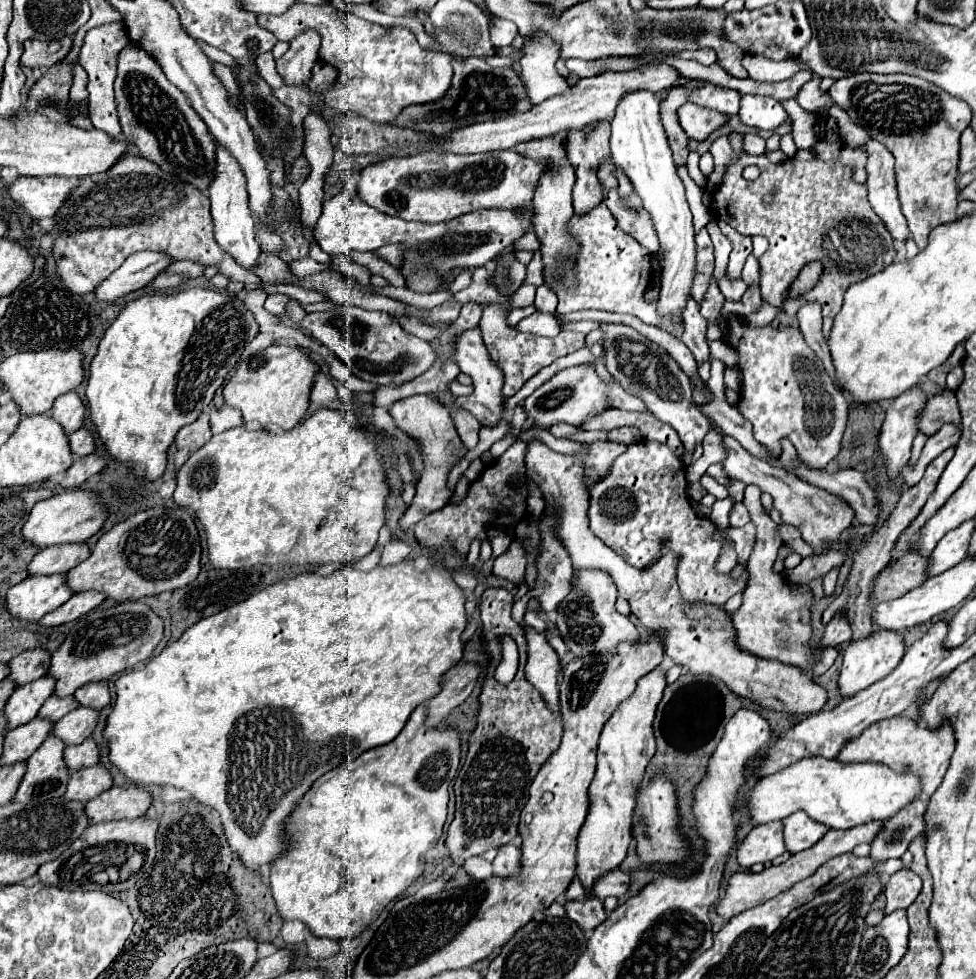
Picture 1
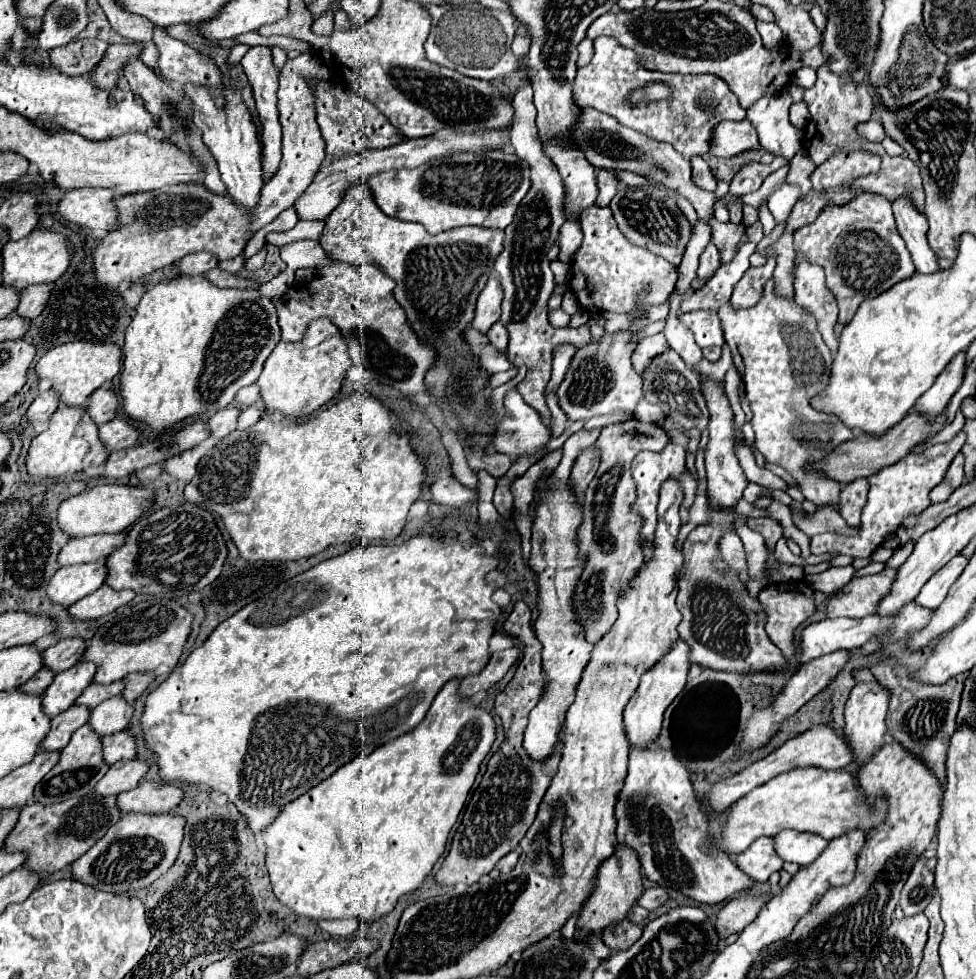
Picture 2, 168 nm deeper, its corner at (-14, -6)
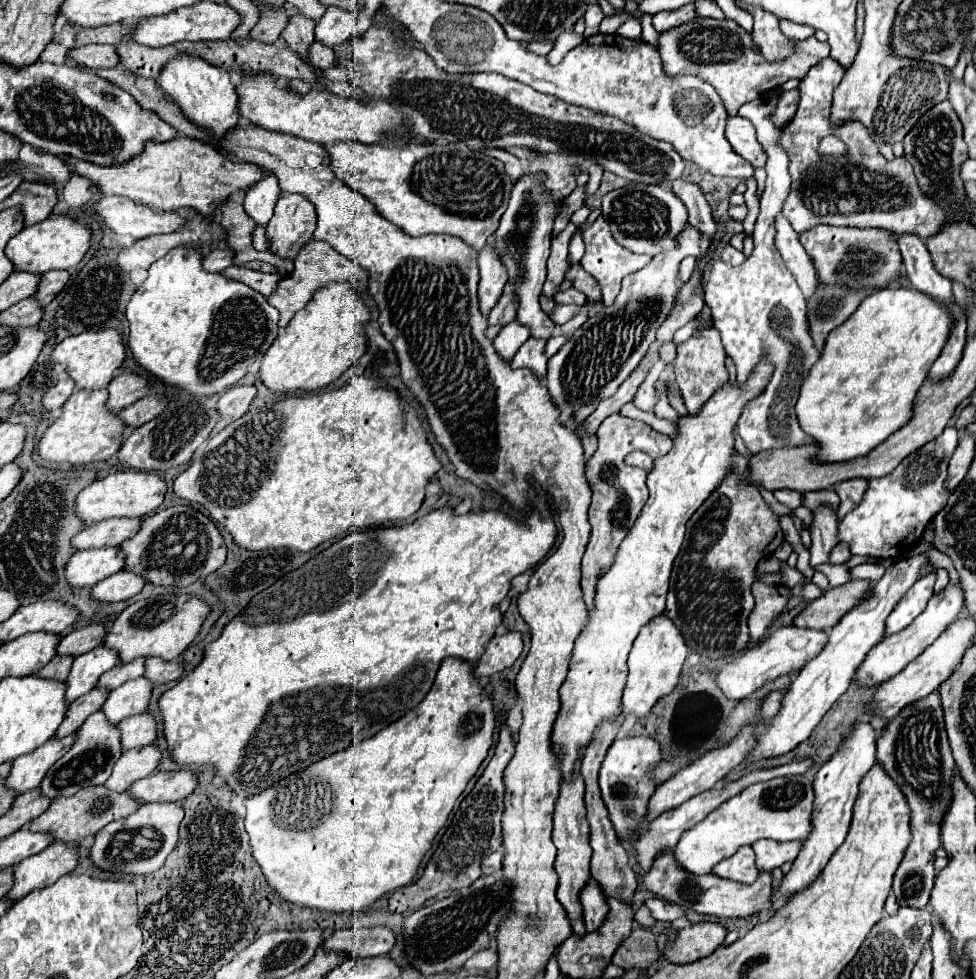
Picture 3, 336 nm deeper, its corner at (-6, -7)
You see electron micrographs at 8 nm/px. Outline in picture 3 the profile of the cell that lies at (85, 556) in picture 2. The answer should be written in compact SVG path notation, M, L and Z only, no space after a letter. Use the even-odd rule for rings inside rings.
M106 520L104 524L86 526L72 538L72 548L90 550L120 546L124 540L132 538L140 530L140 522L142 520Z

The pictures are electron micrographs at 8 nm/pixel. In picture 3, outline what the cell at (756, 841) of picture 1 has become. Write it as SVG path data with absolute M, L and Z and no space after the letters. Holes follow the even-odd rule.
M742 846L734 856L716 864L712 872L720 878L728 878L728 880L744 882L744 884L752 884L760 874L752 846Z

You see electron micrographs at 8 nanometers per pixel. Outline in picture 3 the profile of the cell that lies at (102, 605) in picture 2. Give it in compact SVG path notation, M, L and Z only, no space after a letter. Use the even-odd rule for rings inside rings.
M120 570L116 574L108 576L106 580L102 580L100 584L96 584L90 590L90 596L96 602L124 602L124 600L136 596L144 584L146 582L140 580L140 576Z

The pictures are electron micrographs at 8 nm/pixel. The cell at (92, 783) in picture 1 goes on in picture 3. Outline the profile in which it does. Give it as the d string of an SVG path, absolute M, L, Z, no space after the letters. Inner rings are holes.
M150 744L148 748L136 748L132 752L124 752L120 760L114 764L110 778L104 782L104 788L114 792L124 792L132 782L152 774L160 760L160 752Z

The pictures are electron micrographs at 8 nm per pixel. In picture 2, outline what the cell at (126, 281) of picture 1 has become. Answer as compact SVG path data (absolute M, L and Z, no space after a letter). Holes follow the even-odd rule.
M208 253L186 255L176 263L178 271L184 275L202 275L202 273L214 269L216 265L218 265L218 259L214 255L208 255Z

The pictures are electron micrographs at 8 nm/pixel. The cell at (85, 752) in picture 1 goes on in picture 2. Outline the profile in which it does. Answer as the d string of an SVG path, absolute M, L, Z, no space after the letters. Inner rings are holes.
M128 729L102 737L102 743L104 743L104 759L110 765L116 761L122 761L122 759L136 757L136 737Z

